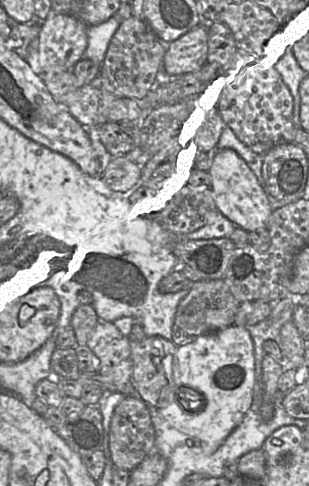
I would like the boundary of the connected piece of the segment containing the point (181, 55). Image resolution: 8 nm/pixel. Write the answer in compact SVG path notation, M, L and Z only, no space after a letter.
M197 26L171 43L164 43L163 76L176 77L200 70L208 59L208 31Z

